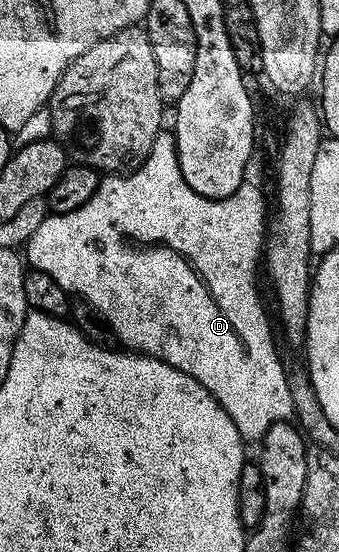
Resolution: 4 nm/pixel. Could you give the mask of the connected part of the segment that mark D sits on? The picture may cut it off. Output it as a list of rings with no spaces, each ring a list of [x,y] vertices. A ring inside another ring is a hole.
[[[160,131],[157,139],[153,143],[153,147],[149,151],[149,155],[143,160],[143,164],[138,166],[130,175],[111,175],[106,179],[100,180],[99,190],[93,195],[93,199],[89,199],[89,203],[85,203],[76,210],[69,211],[68,214],[51,213],[45,219],[45,223],[41,223],[41,227],[37,227],[35,234],[29,238],[25,246],[25,261],[30,268],[40,269],[45,275],[49,275],[49,279],[53,279],[61,286],[69,295],[74,295],[76,298],[82,299],[90,303],[93,307],[97,307],[97,311],[101,311],[101,315],[109,323],[109,327],[114,331],[116,338],[120,342],[124,341],[128,350],[136,353],[144,353],[147,357],[156,357],[165,363],[169,363],[173,367],[177,367],[181,371],[185,371],[185,375],[189,375],[193,379],[197,379],[197,383],[201,383],[201,387],[205,387],[205,391],[209,391],[213,395],[213,399],[217,399],[217,403],[221,403],[223,410],[229,415],[229,419],[233,419],[233,423],[237,427],[237,431],[242,435],[244,442],[258,442],[262,437],[269,432],[278,421],[286,421],[292,416],[291,396],[289,395],[289,383],[287,382],[288,370],[283,369],[283,361],[279,358],[279,353],[275,350],[275,341],[271,338],[271,325],[267,322],[267,313],[263,310],[263,301],[259,298],[259,289],[255,286],[255,268],[260,268],[261,265],[261,250],[265,245],[265,213],[263,217],[263,193],[257,186],[251,183],[244,185],[234,193],[232,197],[226,197],[220,201],[214,201],[208,197],[197,195],[197,191],[193,191],[193,187],[189,187],[185,183],[185,179],[181,175],[181,167],[179,166],[179,156],[177,155],[177,147],[175,146],[174,136],[170,132]]]

